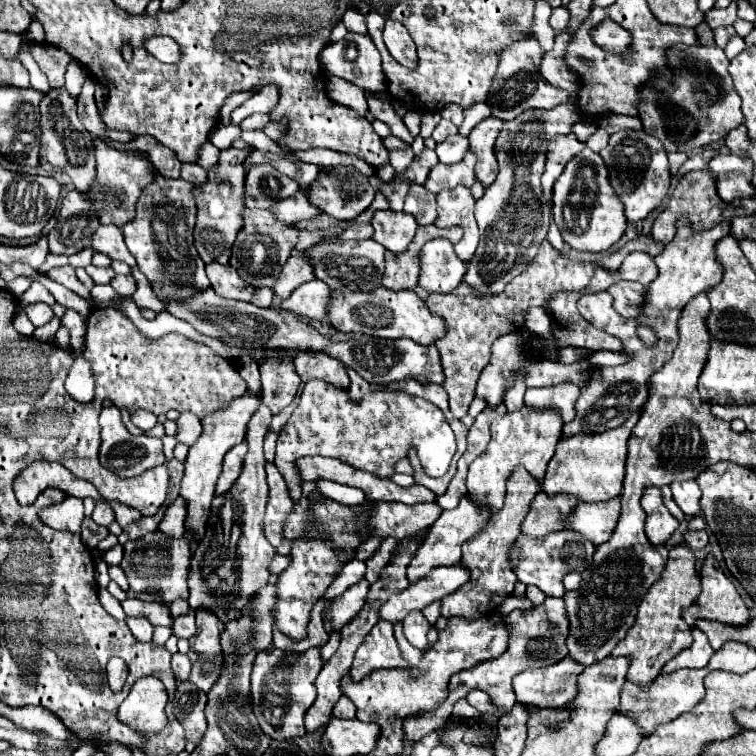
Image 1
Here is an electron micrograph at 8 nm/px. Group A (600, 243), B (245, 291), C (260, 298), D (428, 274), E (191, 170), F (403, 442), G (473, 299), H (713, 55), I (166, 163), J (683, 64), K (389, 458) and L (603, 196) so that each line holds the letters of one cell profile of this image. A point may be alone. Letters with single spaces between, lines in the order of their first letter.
A L
B
C
D
E
F K
G
H J
I

